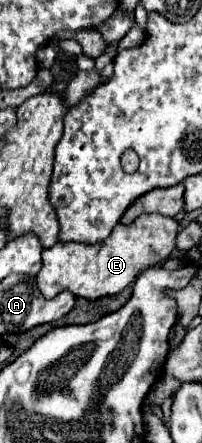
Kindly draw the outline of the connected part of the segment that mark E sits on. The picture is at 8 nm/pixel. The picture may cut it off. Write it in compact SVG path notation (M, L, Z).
M142 214L128 226L118 224L112 230L112 234L104 242L98 242L96 246L80 246L78 242L74 242L74 244L72 242L56 242L54 246L44 248L44 262L42 262L40 272L36 274L38 288L46 298L54 298L62 290L70 290L74 296L82 296L86 300L114 296L114 294L122 292L128 284L132 284L142 270L146 270L158 262L164 262L172 254L172 250L176 248L178 228L180 228L180 224L176 218L168 218L168 216L160 216L160 214Z

